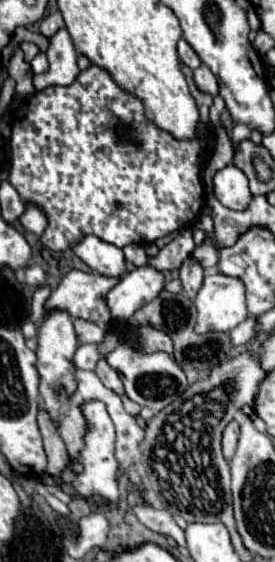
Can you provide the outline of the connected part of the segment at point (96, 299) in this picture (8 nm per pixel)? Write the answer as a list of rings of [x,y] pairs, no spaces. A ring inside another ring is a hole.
[[[71,270],[57,290],[49,296],[45,310],[67,310],[73,318],[95,322],[103,330],[109,328],[109,306],[105,306],[105,294],[119,282],[119,278],[103,276],[97,272]]]

